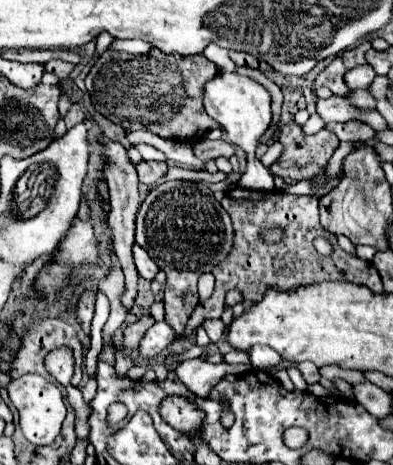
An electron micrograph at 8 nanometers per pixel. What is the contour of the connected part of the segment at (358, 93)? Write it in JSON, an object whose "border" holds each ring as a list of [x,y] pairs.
{"border":[[[361,88],[361,90],[349,90],[347,98],[351,100],[353,106],[357,106],[359,110],[375,110],[377,106],[377,100],[375,96],[371,94],[369,88]]]}

